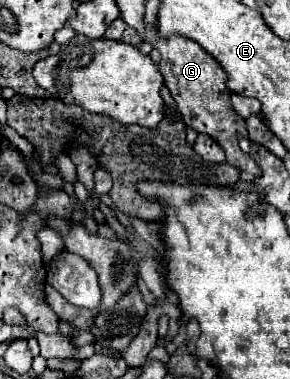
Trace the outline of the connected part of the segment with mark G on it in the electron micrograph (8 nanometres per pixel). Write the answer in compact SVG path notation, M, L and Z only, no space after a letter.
M168 36L162 38L162 48L158 48L162 54L160 70L166 80L166 88L174 96L178 110L182 112L182 120L186 126L192 126L196 132L204 132L212 136L226 152L226 162L240 168L242 172L250 172L260 176L260 166L240 150L238 146L239 135L248 136L244 119L240 117L232 104L230 104L230 90L226 88L226 74L222 66L204 52L202 46L198 46L194 40L186 36Z

